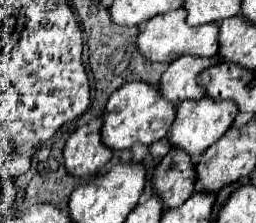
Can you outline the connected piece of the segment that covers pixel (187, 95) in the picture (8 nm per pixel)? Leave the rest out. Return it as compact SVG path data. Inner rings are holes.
M185 55L177 61L173 61L169 65L169 69L163 73L161 83L159 83L159 93L163 99L167 99L169 103L177 105L183 103L187 99L201 99L205 97L205 91L199 87L197 83L197 75L209 67L219 63L219 57L193 57L193 55Z

